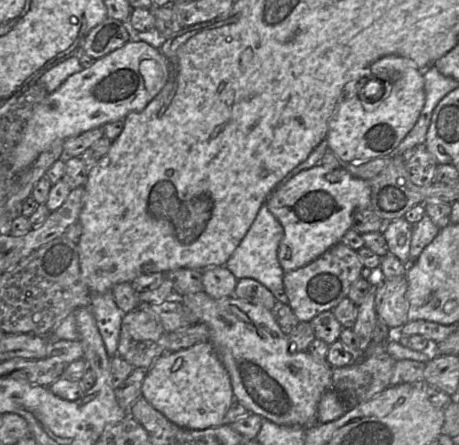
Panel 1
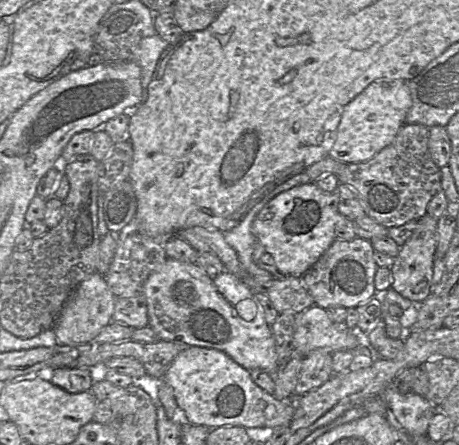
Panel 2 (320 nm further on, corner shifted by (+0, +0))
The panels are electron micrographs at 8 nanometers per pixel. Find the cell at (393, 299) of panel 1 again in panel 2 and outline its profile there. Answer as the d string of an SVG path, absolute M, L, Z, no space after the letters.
M428 214L419 219L412 236L400 248L399 254L390 268L393 275L391 288L412 302L421 303L432 294L437 224L438 219Z

